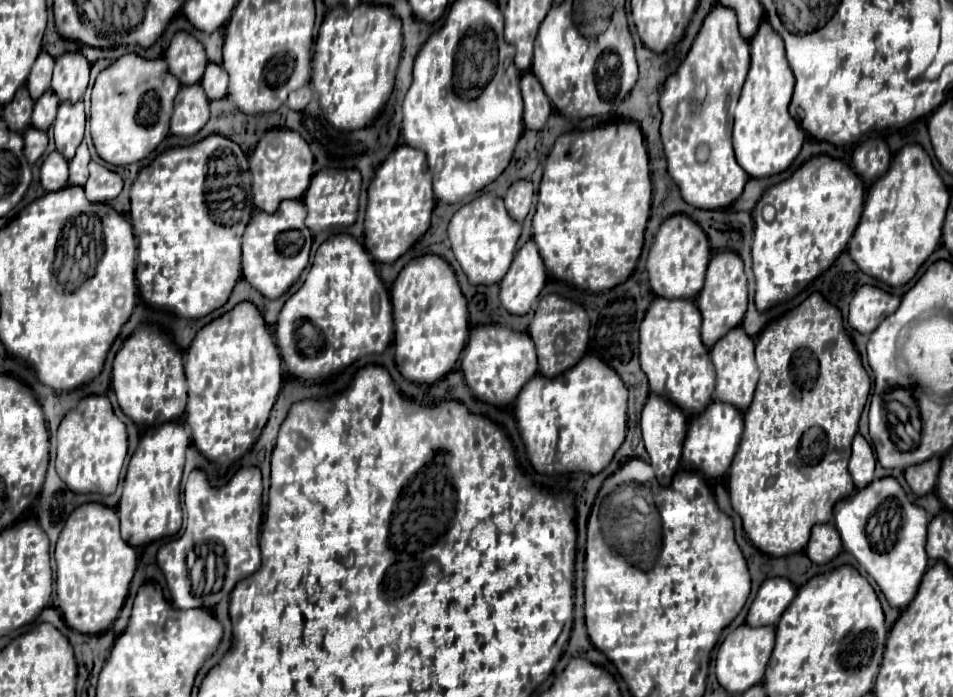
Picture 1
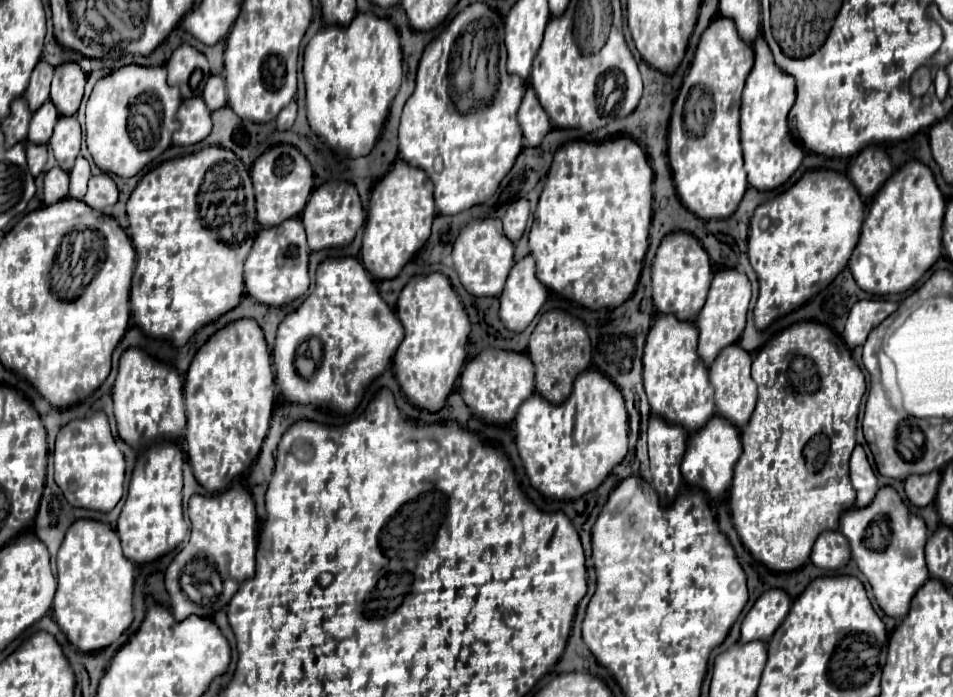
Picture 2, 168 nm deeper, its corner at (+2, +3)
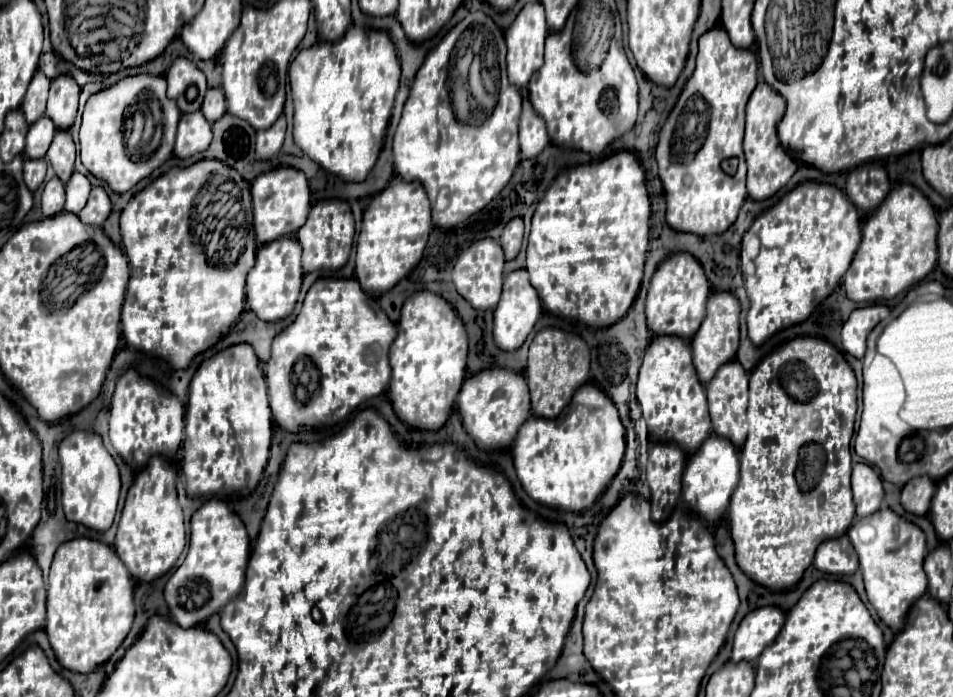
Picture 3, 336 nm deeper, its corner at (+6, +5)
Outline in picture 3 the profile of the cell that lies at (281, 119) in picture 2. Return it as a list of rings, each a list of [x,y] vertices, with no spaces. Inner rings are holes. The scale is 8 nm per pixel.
[[[280,115],[272,127],[258,131],[258,135],[256,135],[256,159],[274,157],[284,143],[284,133],[286,133],[286,117],[284,115]]]

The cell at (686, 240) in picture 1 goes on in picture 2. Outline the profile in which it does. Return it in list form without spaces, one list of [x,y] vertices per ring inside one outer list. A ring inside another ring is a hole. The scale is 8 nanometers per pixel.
[[[674,233],[674,237],[666,237],[666,241],[662,241],[652,265],[652,301],[658,313],[694,323],[704,307],[710,283],[712,263],[698,239],[694,239],[690,233]]]

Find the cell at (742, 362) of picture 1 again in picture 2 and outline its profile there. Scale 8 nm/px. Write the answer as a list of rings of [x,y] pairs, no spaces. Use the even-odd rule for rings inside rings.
[[[730,345],[726,347],[716,361],[710,367],[710,383],[714,387],[714,401],[716,401],[716,411],[720,417],[730,421],[734,427],[742,429],[756,407],[756,385],[750,377],[750,365],[752,365],[752,355],[744,351],[740,345]]]

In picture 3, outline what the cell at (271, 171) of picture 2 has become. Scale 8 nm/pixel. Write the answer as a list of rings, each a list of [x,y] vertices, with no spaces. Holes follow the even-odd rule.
[[[280,165],[266,173],[260,173],[252,183],[252,207],[254,207],[254,231],[258,243],[270,243],[282,235],[296,233],[310,211],[308,179],[302,171],[290,165]]]

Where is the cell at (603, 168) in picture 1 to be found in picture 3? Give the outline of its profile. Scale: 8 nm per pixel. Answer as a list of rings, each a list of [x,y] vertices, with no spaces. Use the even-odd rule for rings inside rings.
[[[630,151],[558,173],[538,203],[528,235],[526,269],[544,307],[592,327],[608,327],[630,309],[644,273],[650,233],[646,175]]]

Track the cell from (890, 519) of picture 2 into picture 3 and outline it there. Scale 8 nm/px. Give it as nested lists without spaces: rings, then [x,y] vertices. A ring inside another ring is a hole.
[[[884,507],[874,515],[856,519],[846,535],[858,553],[868,601],[890,629],[900,631],[904,627],[904,617],[910,605],[922,597],[928,587],[926,573],[922,569],[922,561],[926,557],[924,531],[918,525],[896,515],[890,507]]]

